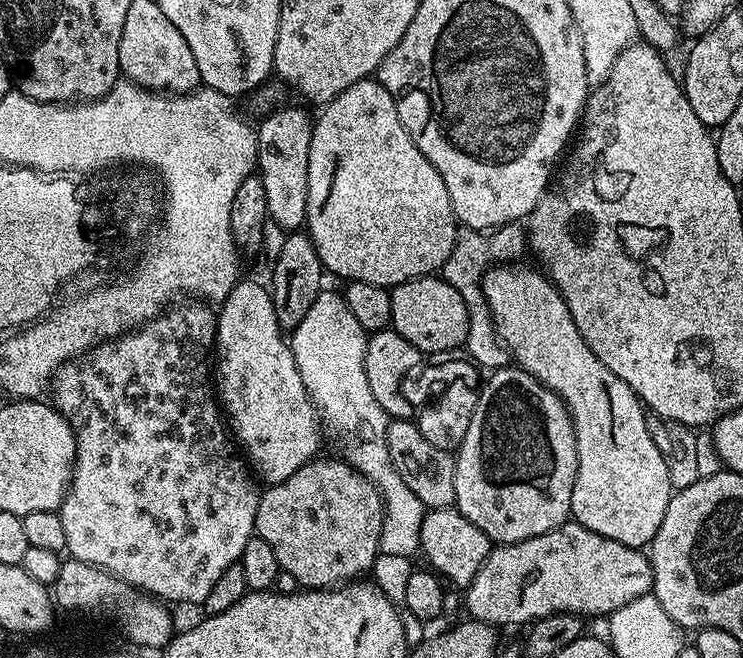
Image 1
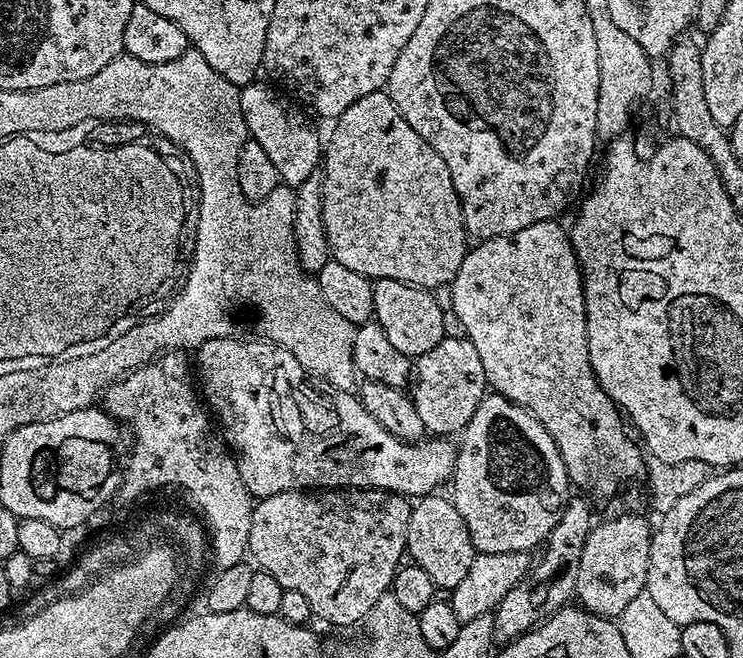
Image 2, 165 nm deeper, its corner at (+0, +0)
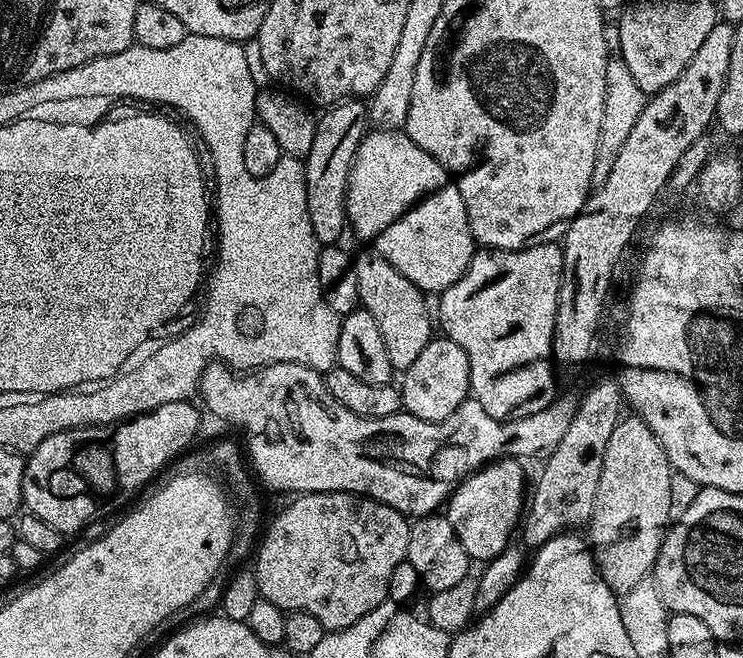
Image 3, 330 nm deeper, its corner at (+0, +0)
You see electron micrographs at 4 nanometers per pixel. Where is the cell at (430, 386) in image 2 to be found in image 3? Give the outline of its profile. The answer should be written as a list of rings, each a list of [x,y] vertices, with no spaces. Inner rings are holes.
[[[437,335],[422,354],[418,354],[415,362],[402,373],[399,381],[400,402],[403,411],[411,416],[417,416],[430,422],[438,422],[450,418],[462,402],[469,399],[470,386],[470,358],[466,358],[466,350],[458,346],[458,342],[449,340],[447,336]]]

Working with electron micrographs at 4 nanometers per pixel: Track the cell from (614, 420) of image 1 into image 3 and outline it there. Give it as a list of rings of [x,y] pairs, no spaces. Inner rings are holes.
[[[533,242],[529,248],[520,248],[517,252],[501,252],[499,250],[478,250],[472,256],[470,266],[462,274],[462,278],[458,278],[458,282],[454,282],[454,286],[450,286],[445,292],[439,293],[440,300],[440,316],[438,312],[438,324],[442,327],[443,335],[449,340],[458,342],[458,346],[462,346],[462,350],[466,350],[466,358],[470,358],[470,393],[471,399],[477,400],[482,406],[482,410],[486,410],[486,414],[490,414],[490,418],[498,418],[499,420],[513,419],[514,412],[516,416],[529,416],[530,414],[538,414],[538,410],[542,410],[547,404],[552,403],[558,395],[556,389],[556,376],[552,373],[554,369],[554,357],[552,354],[552,335],[554,334],[554,326],[556,325],[556,311],[558,310],[558,298],[560,297],[560,281],[564,275],[564,249],[556,242]]]

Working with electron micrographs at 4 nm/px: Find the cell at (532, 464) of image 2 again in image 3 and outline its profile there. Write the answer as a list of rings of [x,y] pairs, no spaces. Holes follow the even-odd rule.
[[[501,458],[484,465],[479,472],[469,474],[460,485],[452,491],[446,501],[446,515],[450,526],[454,526],[454,534],[458,534],[458,542],[462,542],[462,550],[466,550],[469,561],[487,562],[493,560],[502,549],[509,547],[512,531],[517,531],[526,512],[526,488],[524,492],[524,468],[519,459]]]

